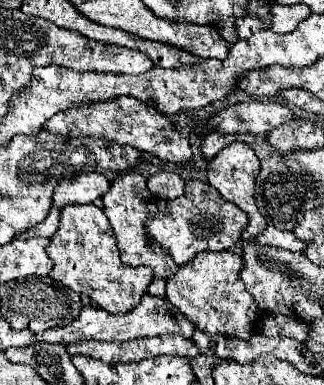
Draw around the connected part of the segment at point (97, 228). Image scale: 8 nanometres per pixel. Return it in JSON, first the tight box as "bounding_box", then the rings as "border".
{"bounding_box":[47,204,153,314],"border":[[[69,204],[61,210],[59,230],[51,236],[47,254],[53,260],[49,278],[65,284],[73,292],[89,296],[109,314],[127,314],[131,312],[147,292],[147,286],[153,280],[153,272],[147,266],[125,266],[119,258],[115,246],[113,228],[95,204]]]}

